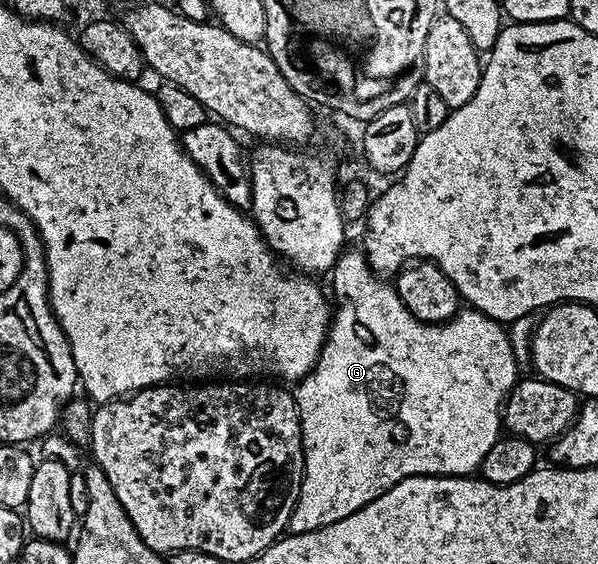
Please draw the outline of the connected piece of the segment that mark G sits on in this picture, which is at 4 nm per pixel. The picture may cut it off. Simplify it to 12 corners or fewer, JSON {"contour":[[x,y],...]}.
{"contour":[[344,249],[294,387],[313,532],[471,476],[517,381],[504,323],[417,320]]}

